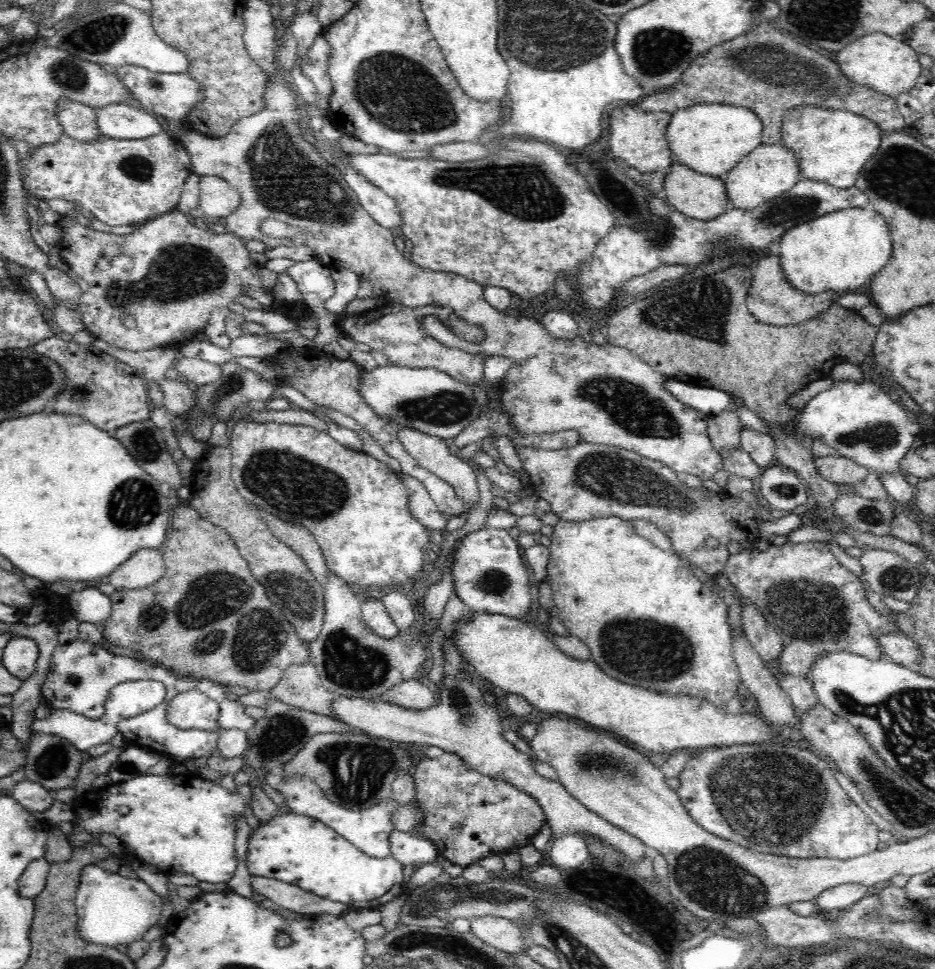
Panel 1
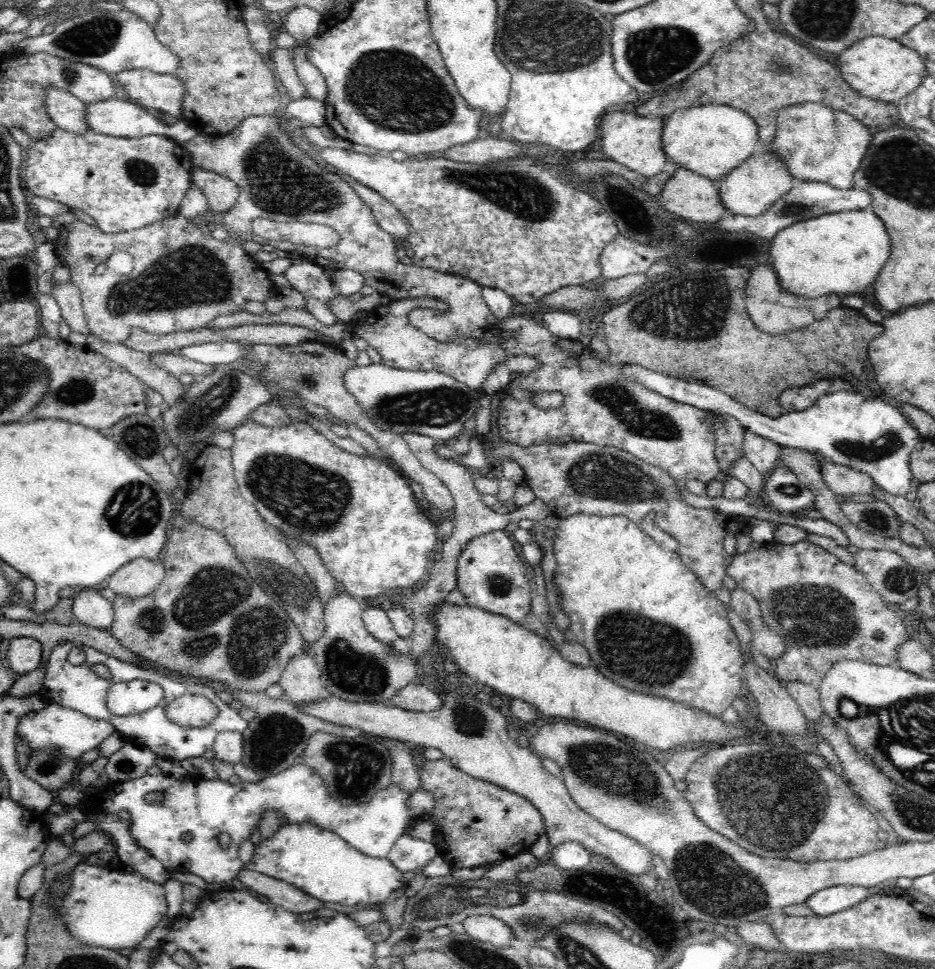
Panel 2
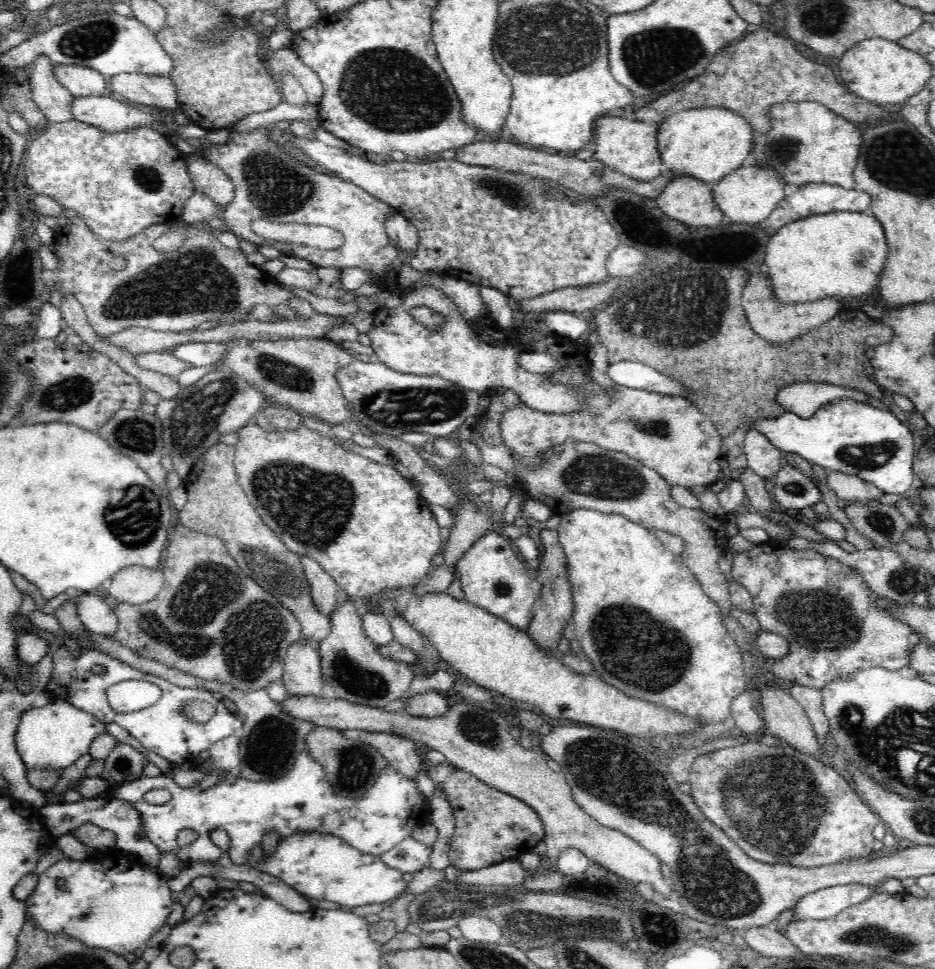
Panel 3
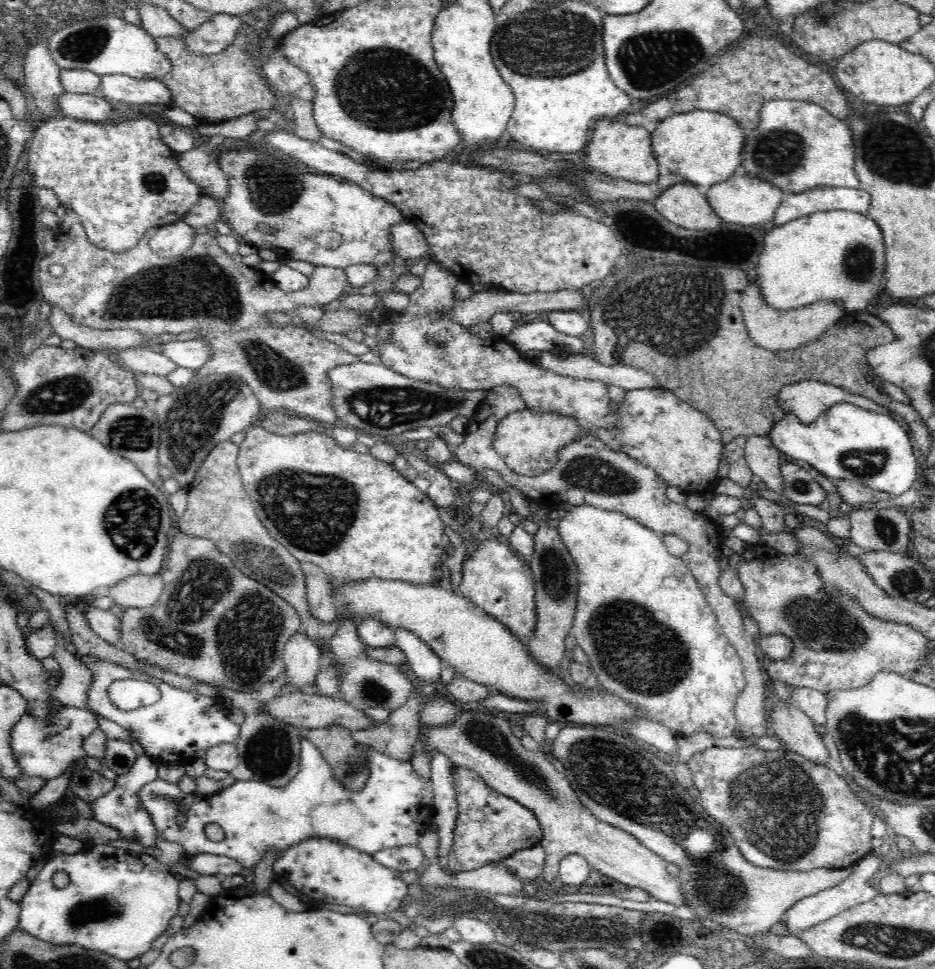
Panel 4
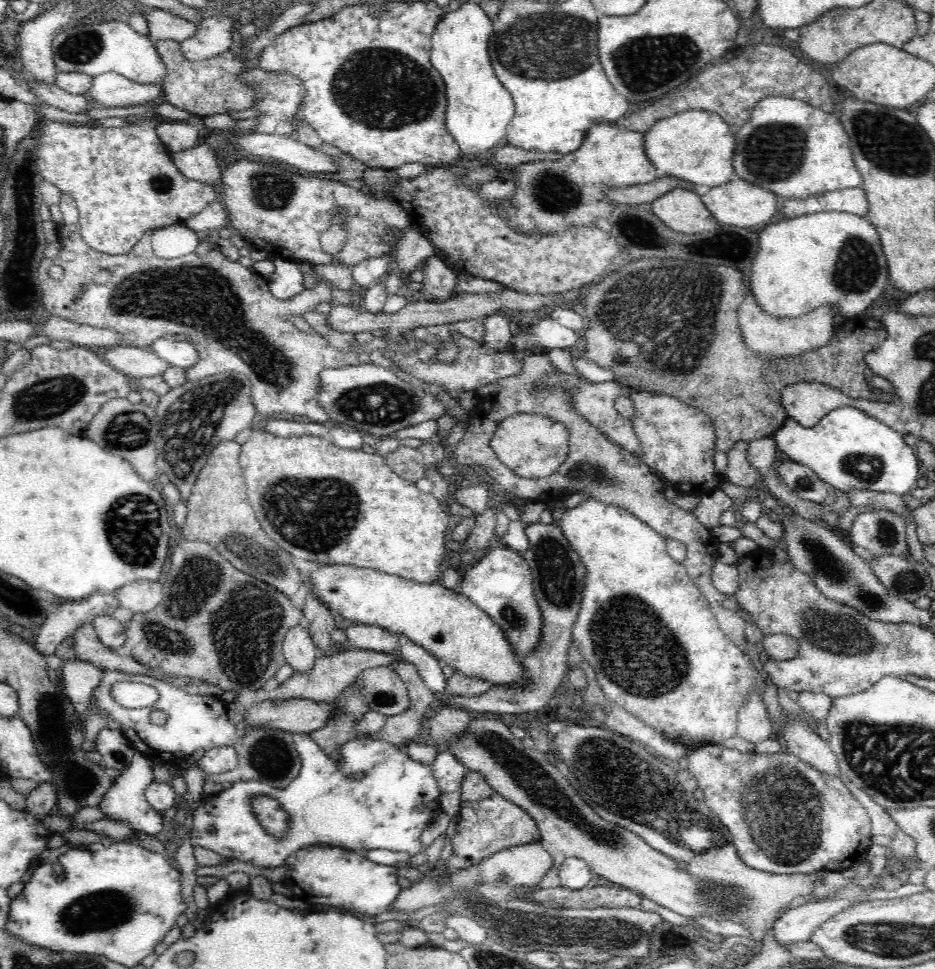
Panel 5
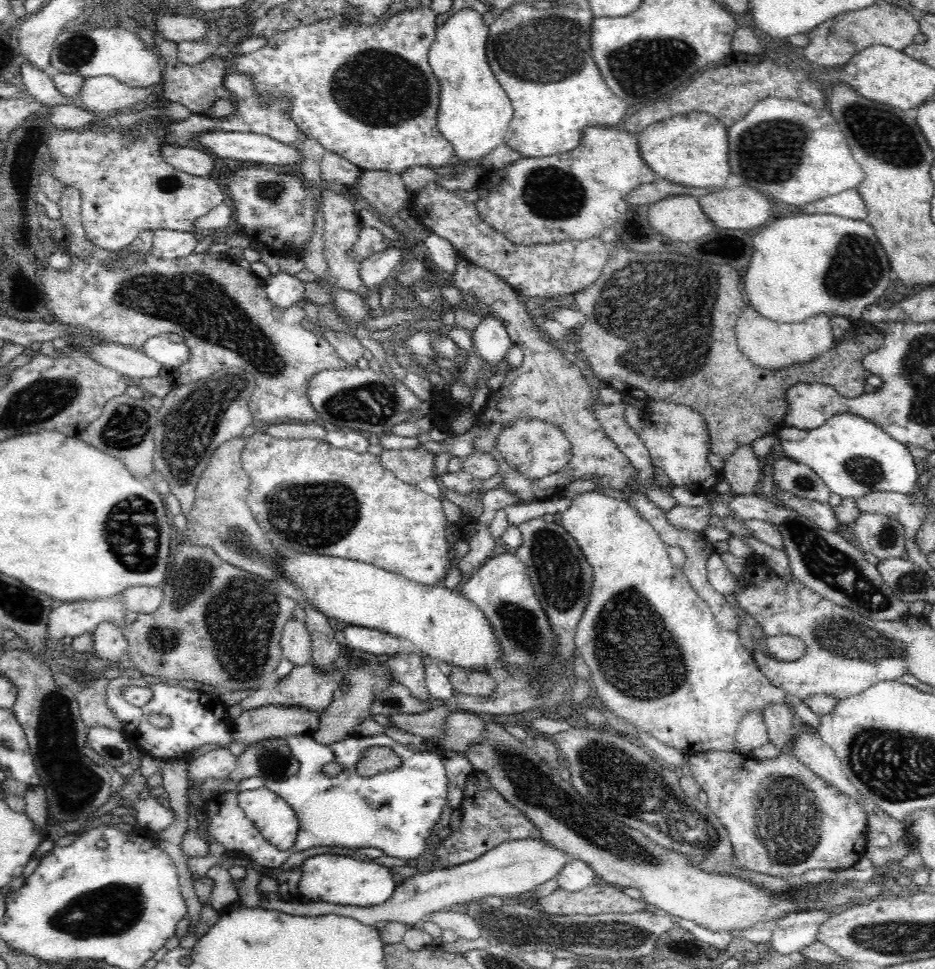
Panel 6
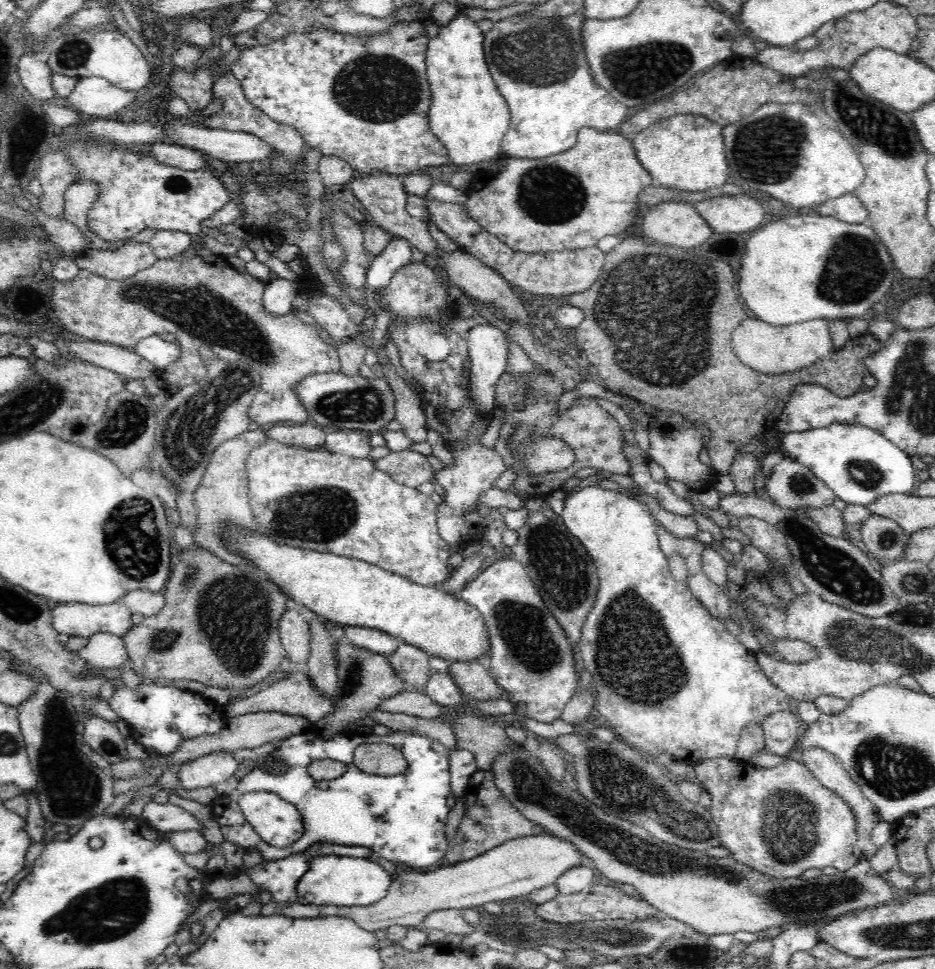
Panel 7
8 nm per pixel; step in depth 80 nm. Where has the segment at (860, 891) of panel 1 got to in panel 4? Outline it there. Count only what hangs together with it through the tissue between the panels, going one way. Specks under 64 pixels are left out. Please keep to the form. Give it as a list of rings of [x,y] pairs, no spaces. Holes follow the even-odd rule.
[[[869,859],[866,862],[858,862],[855,864],[851,876],[842,880],[840,884],[822,890],[822,892],[818,892],[818,894],[814,894],[814,896],[808,896],[808,898],[795,902],[794,906],[785,912],[783,918],[788,934],[796,937],[802,930],[806,930],[806,928],[812,928],[812,926],[816,926],[816,924],[828,920],[828,918],[832,918],[833,916],[844,912],[844,910],[852,908],[852,906],[868,902],[872,900],[872,898],[880,896],[882,891],[876,885],[868,885],[867,883],[868,880],[873,880],[876,877],[876,870],[873,866],[874,863],[872,862],[872,859]]]

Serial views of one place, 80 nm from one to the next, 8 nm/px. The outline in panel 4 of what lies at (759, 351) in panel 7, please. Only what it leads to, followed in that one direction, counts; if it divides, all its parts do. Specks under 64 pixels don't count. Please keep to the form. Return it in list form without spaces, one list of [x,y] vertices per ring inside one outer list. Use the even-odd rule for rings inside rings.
[[[753,279],[742,294],[741,311],[749,337],[754,344],[766,350],[796,350],[804,344],[810,344],[812,340],[818,340],[826,330],[830,329],[838,320],[842,319],[846,312],[841,301],[818,301],[808,306],[800,306],[794,310],[776,310],[763,299],[761,290]]]

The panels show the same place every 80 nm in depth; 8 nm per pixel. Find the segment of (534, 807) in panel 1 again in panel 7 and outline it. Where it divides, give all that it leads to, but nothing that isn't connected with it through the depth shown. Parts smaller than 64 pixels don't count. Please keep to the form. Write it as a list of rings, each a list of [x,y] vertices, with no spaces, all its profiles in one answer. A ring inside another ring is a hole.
[[[477,770],[465,792],[465,812],[453,839],[449,839],[445,857],[448,864],[467,861],[503,842],[544,833],[542,825],[526,818],[512,805],[494,783],[492,771]]]

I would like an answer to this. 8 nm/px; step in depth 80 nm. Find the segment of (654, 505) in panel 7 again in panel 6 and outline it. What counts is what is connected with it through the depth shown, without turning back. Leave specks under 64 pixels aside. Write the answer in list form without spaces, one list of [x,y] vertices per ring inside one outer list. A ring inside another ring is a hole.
[[[705,502],[703,507],[690,507],[676,505],[666,512],[666,519],[670,525],[674,525],[680,531],[703,532],[709,524],[710,518],[714,516],[711,512],[709,502]]]

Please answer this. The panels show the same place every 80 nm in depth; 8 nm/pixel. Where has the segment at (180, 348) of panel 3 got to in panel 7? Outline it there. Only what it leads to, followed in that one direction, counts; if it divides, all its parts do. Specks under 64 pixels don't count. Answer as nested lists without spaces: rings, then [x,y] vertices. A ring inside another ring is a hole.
[[[159,335],[143,338],[131,350],[151,362],[159,370],[167,369],[181,357],[179,346],[164,341]]]

